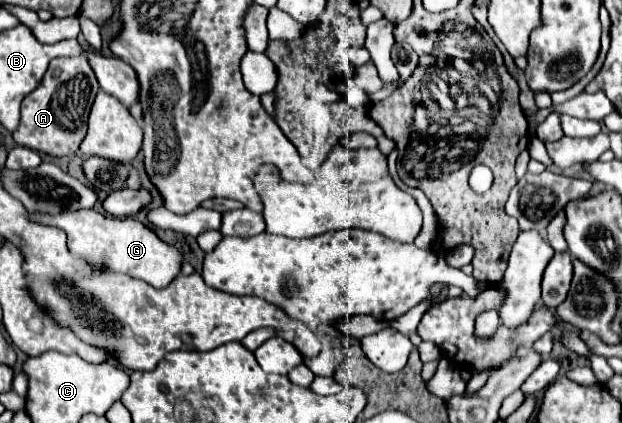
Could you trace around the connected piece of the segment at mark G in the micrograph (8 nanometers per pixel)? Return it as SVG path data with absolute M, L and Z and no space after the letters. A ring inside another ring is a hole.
M80 209L74 213L64 213L56 217L48 215L32 215L32 219L44 223L44 225L56 225L64 231L68 231L68 247L72 253L84 257L88 263L98 263L108 267L110 271L126 273L136 279L144 279L152 287L166 287L178 273L182 265L180 253L166 245L156 237L156 233L134 219L118 219L110 215L96 213L92 209Z

